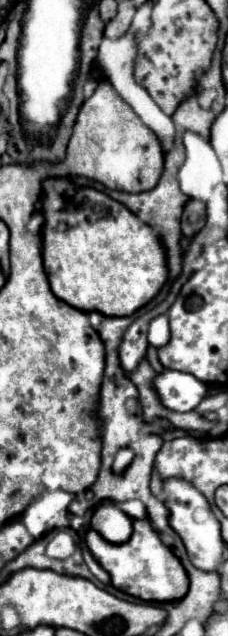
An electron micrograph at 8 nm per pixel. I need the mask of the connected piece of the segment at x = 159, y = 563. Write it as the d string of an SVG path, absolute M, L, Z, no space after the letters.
M148 518L134 520L134 532L132 538L124 544L112 544L106 542L96 530L90 530L86 534L86 544L94 558L108 570L112 584L136 598L142 600L154 600L154 602L172 602L184 598L188 592L188 574L180 560L166 548L158 536L158 532L152 528Z

